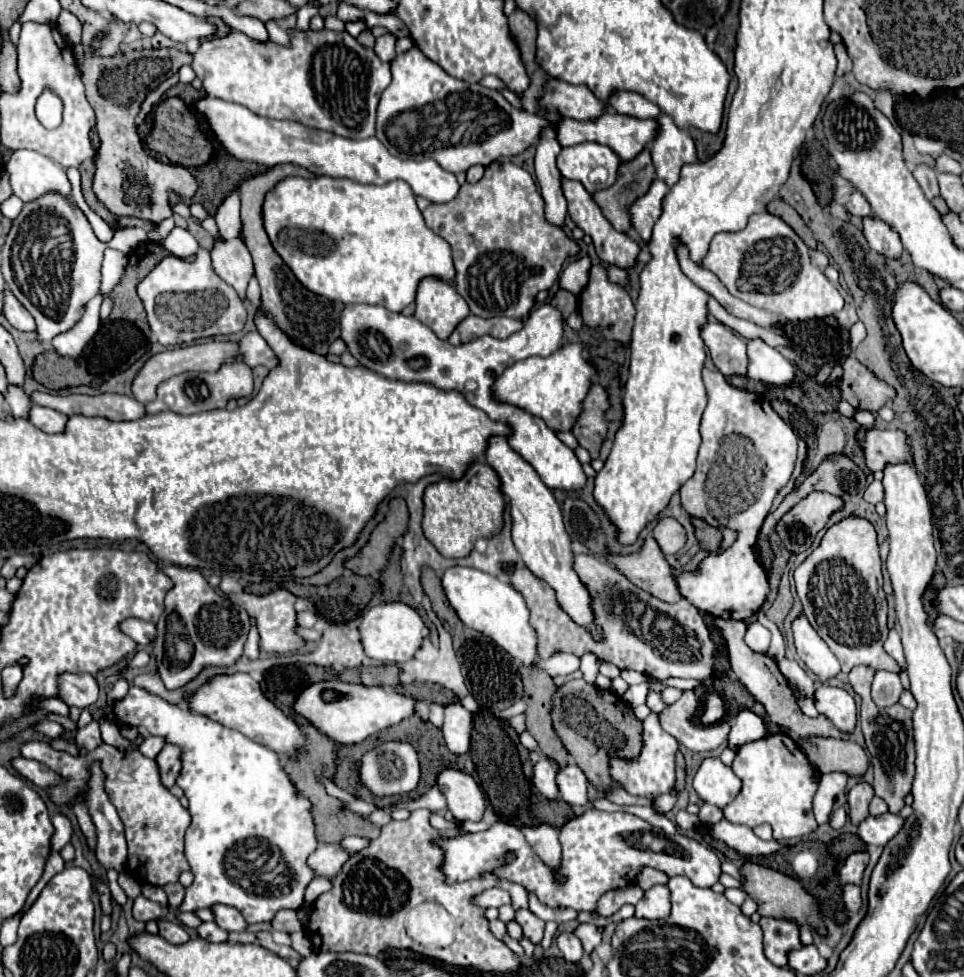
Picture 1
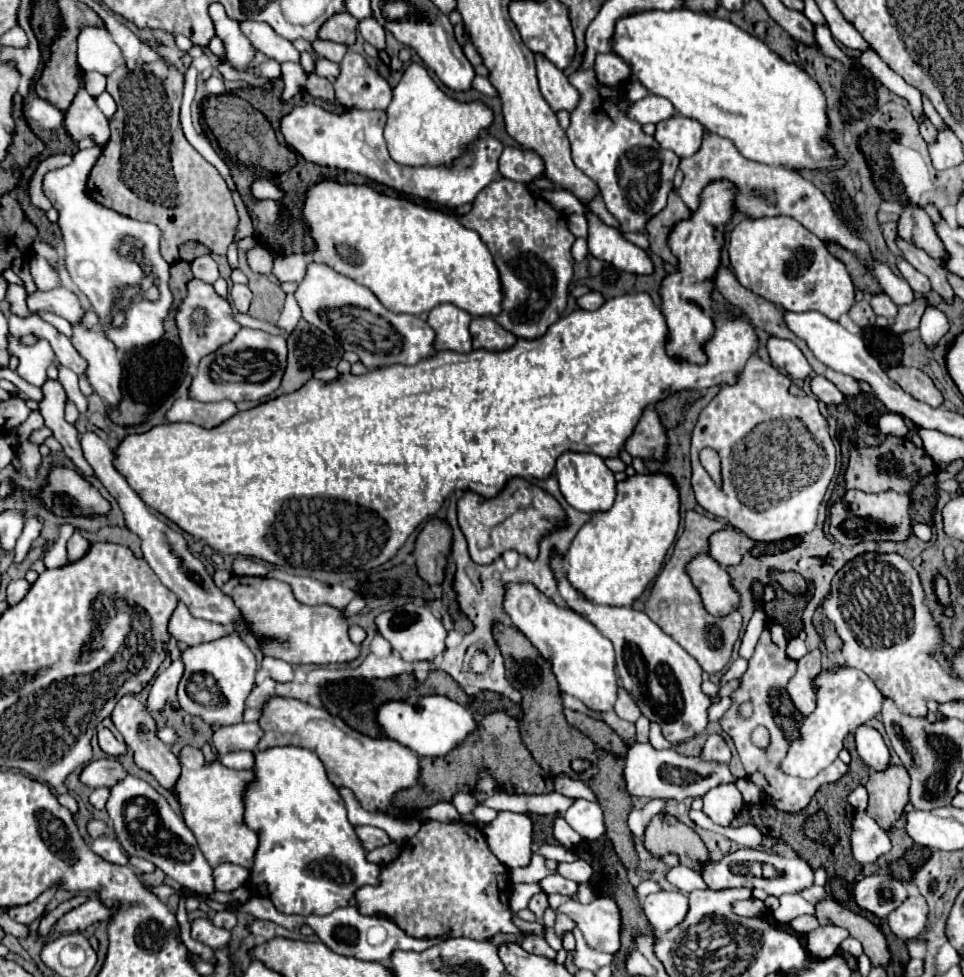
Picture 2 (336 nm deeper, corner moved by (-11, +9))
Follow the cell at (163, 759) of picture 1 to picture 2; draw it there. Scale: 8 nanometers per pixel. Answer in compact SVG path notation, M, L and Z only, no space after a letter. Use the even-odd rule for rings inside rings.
M240 722L232 726L220 726L214 730L212 744L220 754L236 752L236 750L256 750L262 728L258 722Z

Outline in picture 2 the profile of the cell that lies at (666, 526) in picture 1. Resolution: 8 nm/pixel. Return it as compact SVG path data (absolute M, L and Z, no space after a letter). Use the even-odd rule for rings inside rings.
M722 530L710 538L710 556L716 558L722 566L740 564L742 556L754 548L754 540L744 536L740 530Z

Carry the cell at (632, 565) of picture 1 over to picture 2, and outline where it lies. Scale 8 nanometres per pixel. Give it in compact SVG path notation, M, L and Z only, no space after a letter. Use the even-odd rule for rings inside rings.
M702 554L688 564L688 574L700 590L704 608L712 616L728 616L740 608L740 594L732 586L732 578L714 558Z

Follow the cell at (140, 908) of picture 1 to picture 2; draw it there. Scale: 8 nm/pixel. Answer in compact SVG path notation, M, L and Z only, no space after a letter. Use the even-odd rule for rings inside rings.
M92 898L78 908L66 912L60 920L54 922L54 930L66 934L66 932L82 932L86 926L108 920L112 916L112 908L106 908L98 898Z

